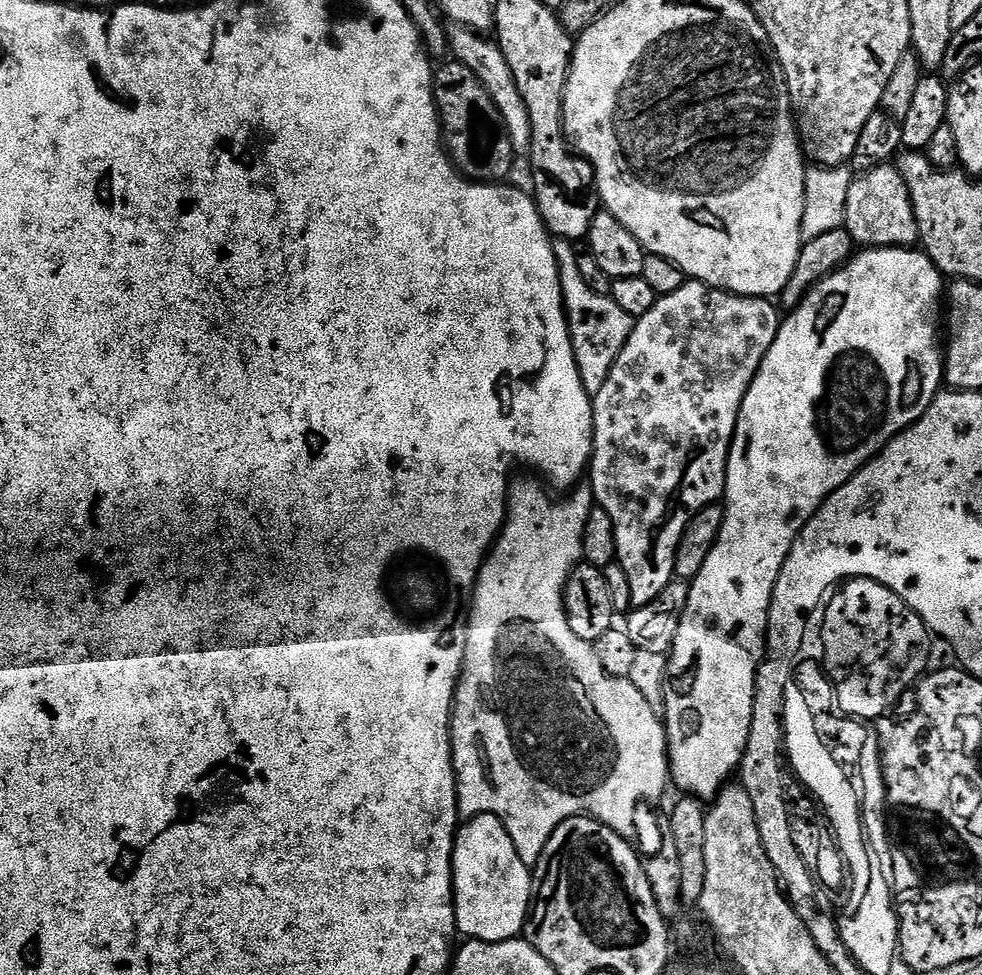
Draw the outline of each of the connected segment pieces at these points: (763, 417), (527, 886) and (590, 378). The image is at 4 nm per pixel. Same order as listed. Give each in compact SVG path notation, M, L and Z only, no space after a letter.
M869 248L860 250L853 255L848 263L831 272L826 279L815 284L804 296L804 301L791 309L790 314L783 317L778 334L766 354L762 358L762 366L750 382L750 390L746 390L746 398L740 407L736 433L728 451L728 477L724 487L724 521L722 530L716 539L716 545L710 550L710 558L706 558L706 566L698 570L698 574L690 582L686 610L682 614L682 622L678 626L678 634L672 643L672 650L666 659L668 671L664 678L664 714L663 722L668 733L668 766L670 780L673 785L681 788L684 796L695 796L701 802L716 799L721 788L729 783L728 776L737 771L744 761L744 751L750 738L752 711L754 710L754 694L756 693L756 671L760 669L761 660L766 656L768 639L768 611L774 594L774 586L778 582L778 574L790 554L792 544L798 534L814 518L814 514L828 501L830 494L838 490L852 477L871 462L899 432L905 432L934 402L937 392L941 391L944 379L944 352L942 340L936 337L942 324L936 319L942 316L942 293L946 288L945 277L934 266L932 259L923 250L912 248Z
M482 814L461 823L456 843L452 845L452 895L456 902L457 933L468 940L482 942L517 939L528 923L528 913L534 903L532 878L533 873L522 862L522 858L518 858L518 850L514 850L514 842L497 816Z
M560 237L552 241L556 264L559 266L559 280L564 296L564 311L568 319L569 332L572 338L572 349L575 352L575 362L579 376L583 380L586 392L595 396L602 390L602 385L609 377L610 370L621 353L635 324L626 311L609 296L600 296L589 289L578 268L578 254L575 253L573 243Z

